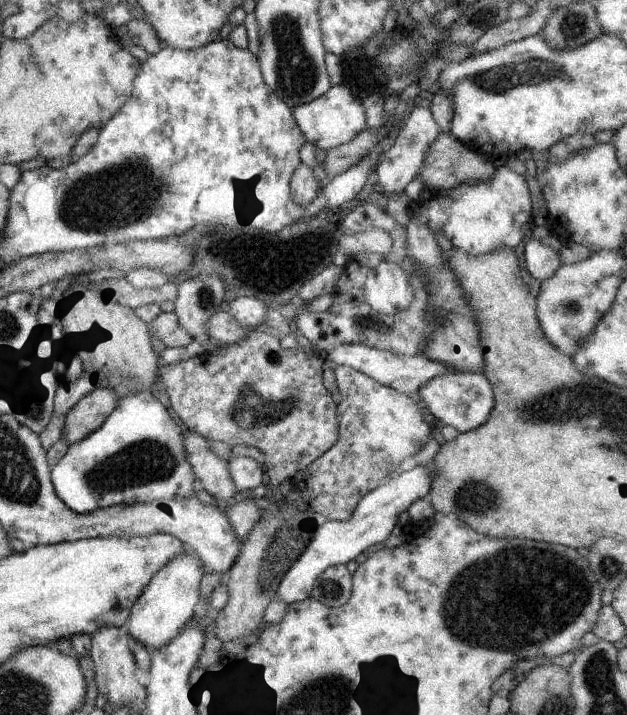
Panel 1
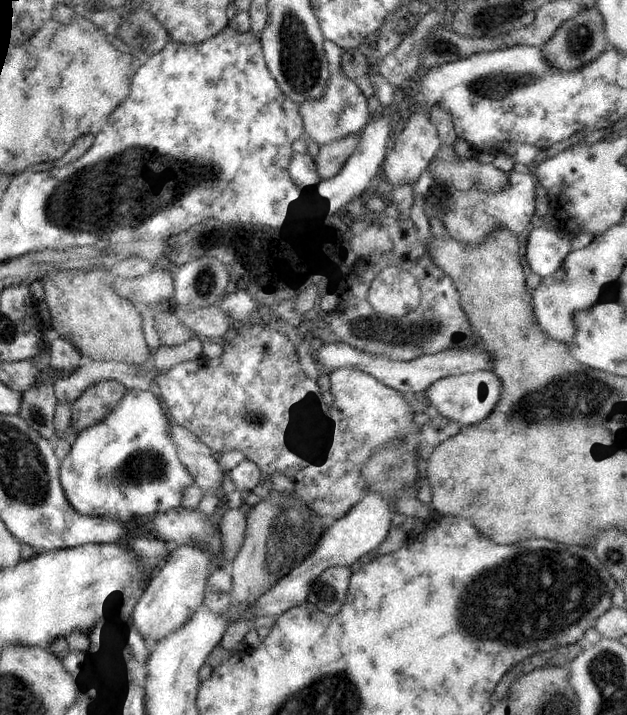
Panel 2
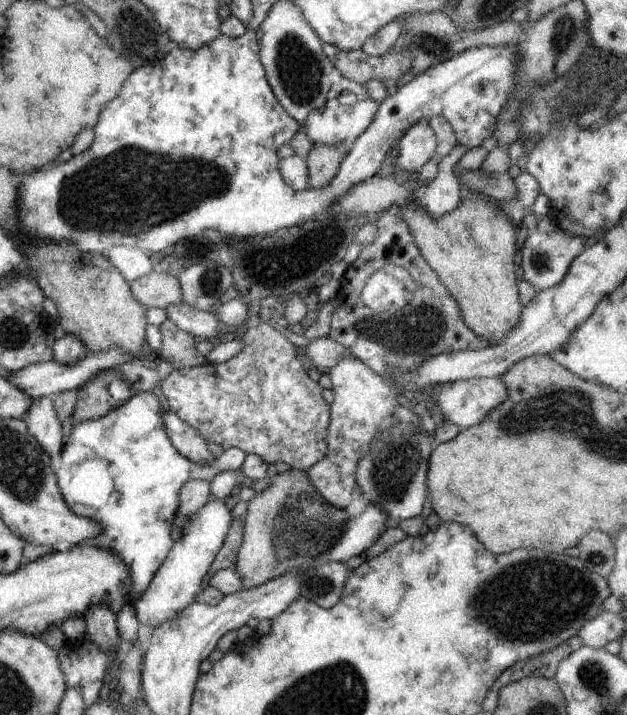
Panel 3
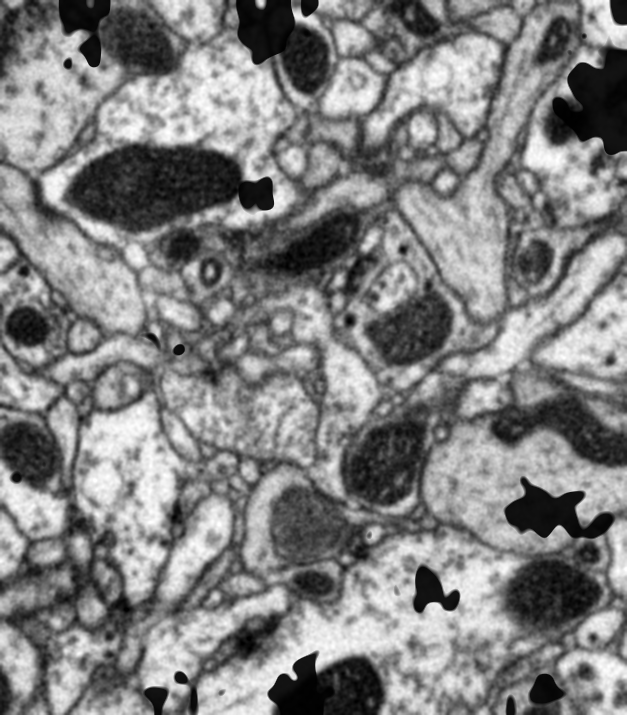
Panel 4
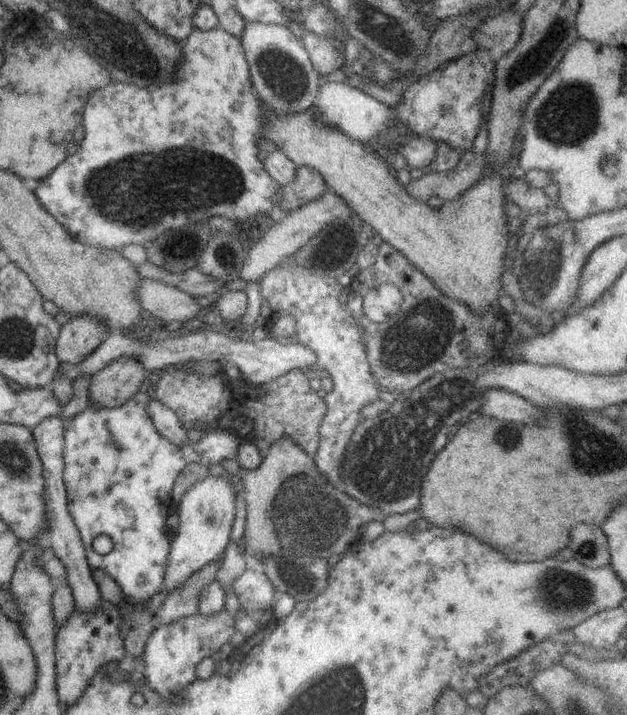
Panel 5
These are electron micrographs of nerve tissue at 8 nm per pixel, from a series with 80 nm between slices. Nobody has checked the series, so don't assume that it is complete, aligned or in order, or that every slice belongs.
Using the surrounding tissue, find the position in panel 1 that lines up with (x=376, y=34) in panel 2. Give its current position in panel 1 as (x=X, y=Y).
(x=381, y=38)

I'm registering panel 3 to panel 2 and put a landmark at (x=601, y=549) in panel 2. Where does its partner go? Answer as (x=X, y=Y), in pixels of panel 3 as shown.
(x=590, y=555)

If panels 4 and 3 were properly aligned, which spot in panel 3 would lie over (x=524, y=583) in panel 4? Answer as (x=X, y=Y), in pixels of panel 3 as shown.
(x=522, y=584)

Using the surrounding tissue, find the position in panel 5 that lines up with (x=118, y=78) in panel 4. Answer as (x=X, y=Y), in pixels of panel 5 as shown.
(x=108, y=83)

